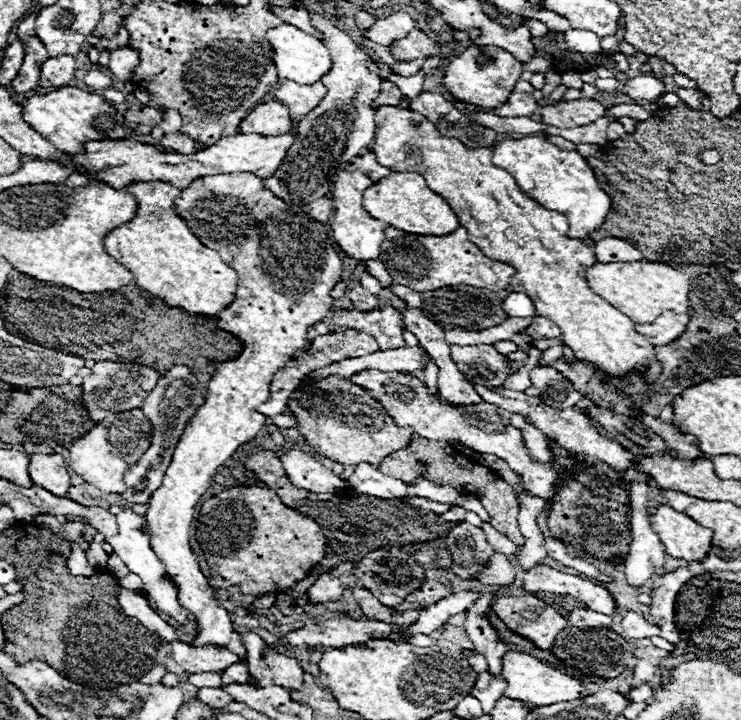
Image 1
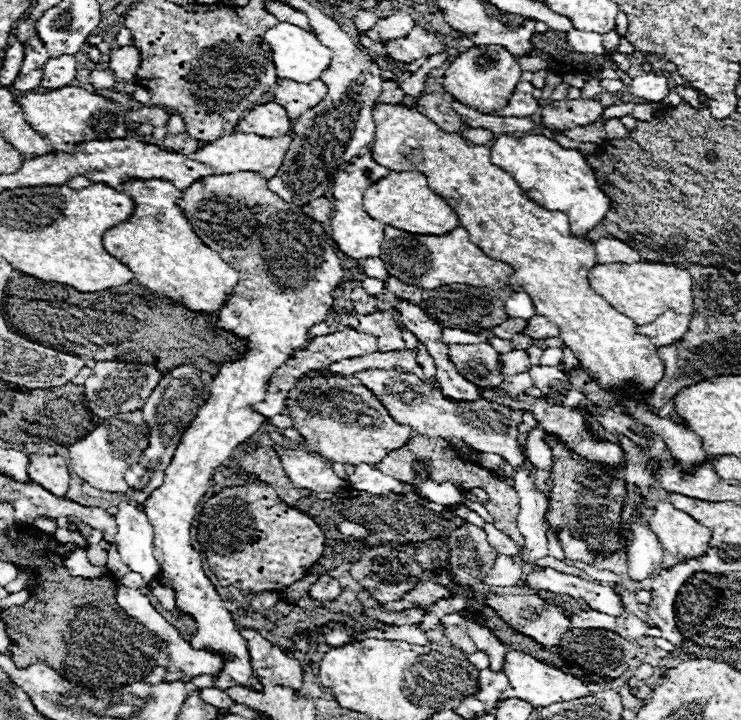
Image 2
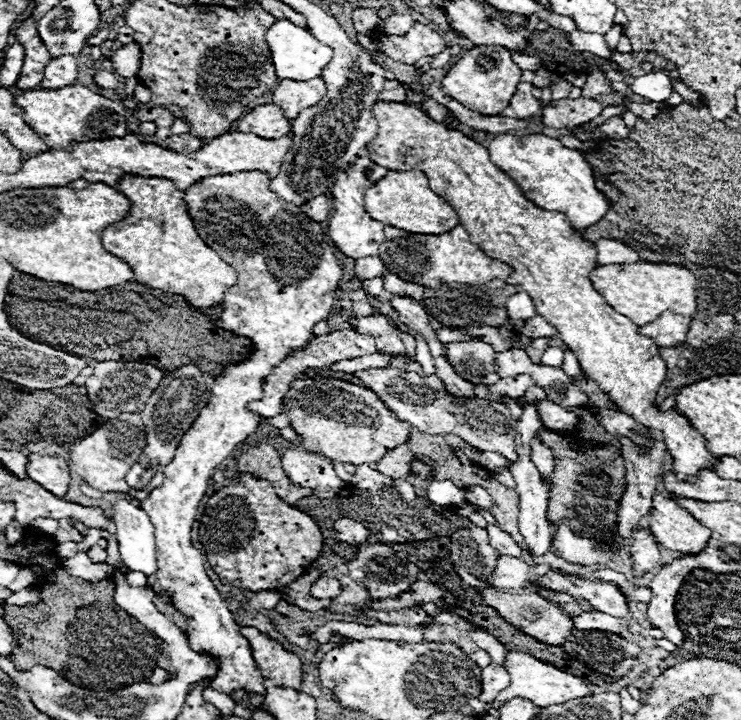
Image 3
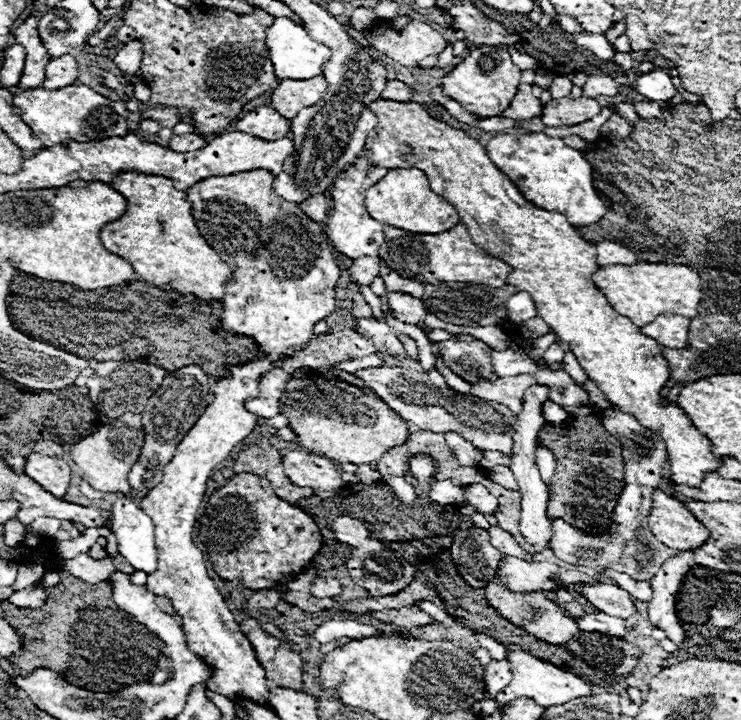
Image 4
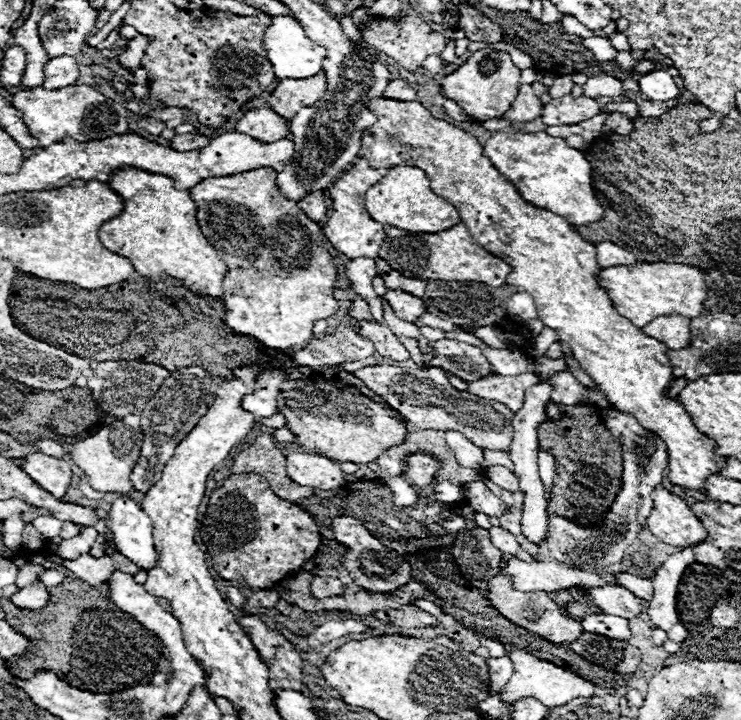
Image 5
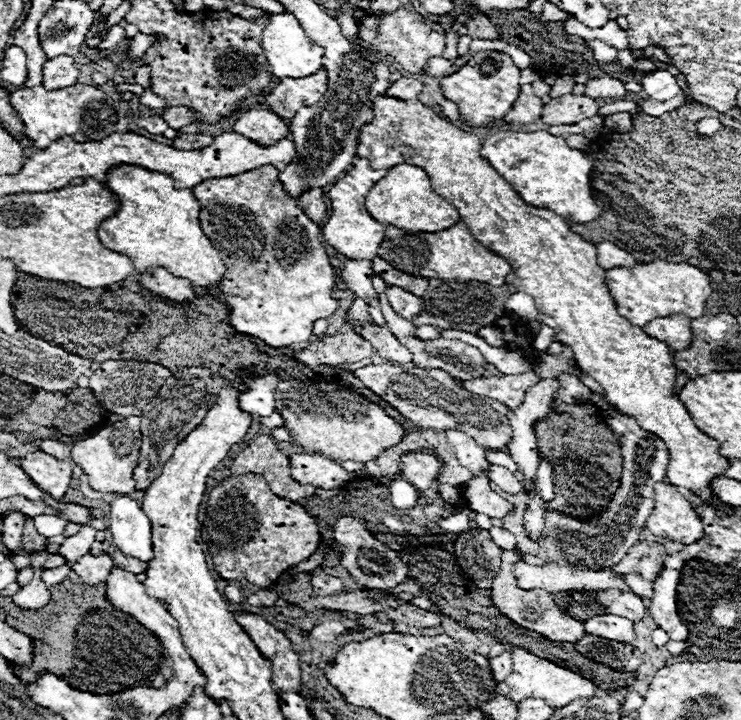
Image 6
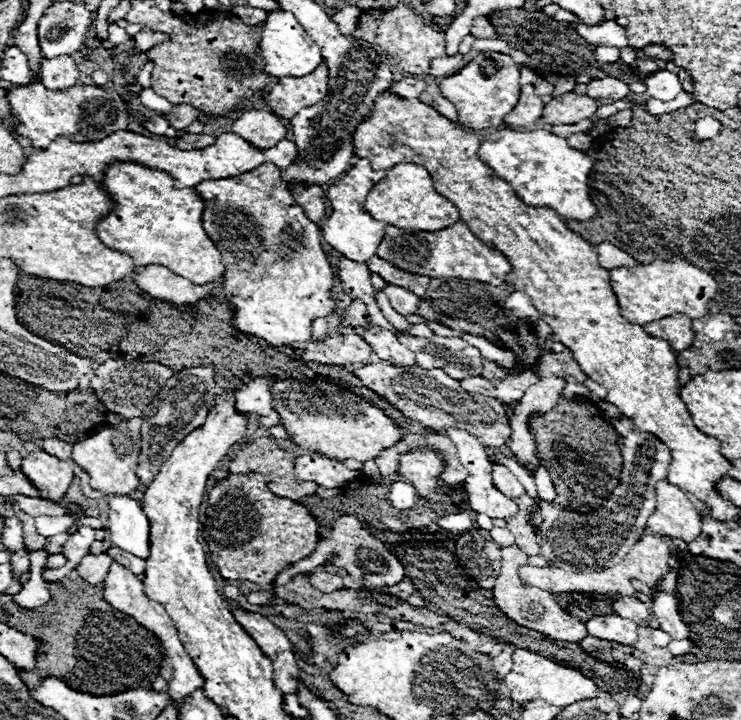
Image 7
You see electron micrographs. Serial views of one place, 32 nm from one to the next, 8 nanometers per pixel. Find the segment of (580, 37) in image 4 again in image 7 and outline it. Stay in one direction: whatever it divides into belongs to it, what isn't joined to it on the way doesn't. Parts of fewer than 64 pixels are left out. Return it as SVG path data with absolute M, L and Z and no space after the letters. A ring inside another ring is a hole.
M594 44L594 56L598 62L618 62L620 60L620 50L616 46L602 46Z

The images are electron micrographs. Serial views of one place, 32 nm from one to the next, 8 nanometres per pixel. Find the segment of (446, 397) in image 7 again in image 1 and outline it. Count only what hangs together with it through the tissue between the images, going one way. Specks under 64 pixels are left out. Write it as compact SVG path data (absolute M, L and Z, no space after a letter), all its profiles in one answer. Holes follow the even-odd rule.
M366 370L366 372L354 374L352 382L362 386L372 398L376 398L398 426L410 426L414 428L416 434L428 440L442 440L442 442L458 440L480 454L496 454L512 468L516 476L522 476L522 482L530 494L544 498L548 504L556 494L558 482L566 478L566 472L556 472L552 464L540 464L532 460L532 456L528 454L528 448L524 446L524 438L520 430L512 428L510 424L510 412L502 408L494 408L494 404L482 402L470 408L450 408L446 404L440 404L438 398L432 398L428 394L428 388L422 386L418 378L406 376L404 372Z

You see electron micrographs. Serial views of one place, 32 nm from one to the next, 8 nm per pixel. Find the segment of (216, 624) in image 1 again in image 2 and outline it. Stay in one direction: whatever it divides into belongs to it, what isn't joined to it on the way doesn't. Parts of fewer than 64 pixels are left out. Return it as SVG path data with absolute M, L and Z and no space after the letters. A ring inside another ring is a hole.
M254 172L216 174L216 176L200 178L194 184L190 184L186 190L182 190L182 198L178 200L178 206L182 214L188 218L198 238L208 248L214 248L222 256L222 260L226 260L226 264L230 264L240 274L234 296L230 298L230 304L226 304L226 308L222 308L222 312L218 314L216 326L246 340L248 350L236 362L218 364L218 374L210 382L210 396L206 404L198 408L196 418L188 424L186 432L182 434L180 444L176 446L174 458L170 466L164 470L166 474L164 484L150 494L150 498L144 502L144 508L154 528L154 552L158 556L158 562L162 564L162 582L174 588L178 608L190 614L196 622L196 634L192 636L190 646L192 648L214 648L216 652L230 652L234 656L234 662L226 664L226 668L222 668L222 672L218 674L218 684L216 684L218 690L226 690L234 684L242 684L242 686L250 686L258 690L262 686L252 672L246 640L240 636L232 620L232 614L224 608L224 600L218 596L216 588L206 578L202 570L200 554L190 546L190 526L196 516L196 506L210 486L214 470L226 458L232 456L238 444L246 442L266 422L266 418L258 416L258 412L254 412L252 406L266 398L270 376L296 350L306 348L310 342L308 330L314 324L324 322L324 318L330 316L332 302L334 302L332 290L342 280L342 262L336 256L334 242L328 238L324 226L312 220L308 214L304 214L302 208L288 204L282 198L278 198L274 192L270 192L266 188L266 178Z

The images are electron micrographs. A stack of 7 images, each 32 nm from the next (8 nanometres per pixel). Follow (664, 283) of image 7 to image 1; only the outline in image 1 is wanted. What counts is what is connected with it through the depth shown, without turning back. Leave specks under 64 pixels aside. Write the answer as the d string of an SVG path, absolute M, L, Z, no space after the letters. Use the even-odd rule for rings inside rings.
M648 260L608 262L608 264L596 262L586 270L586 282L598 296L606 298L610 304L614 304L614 308L630 316L636 324L652 322L666 310L674 310L678 314L686 314L690 310L688 276L660 262L648 262Z

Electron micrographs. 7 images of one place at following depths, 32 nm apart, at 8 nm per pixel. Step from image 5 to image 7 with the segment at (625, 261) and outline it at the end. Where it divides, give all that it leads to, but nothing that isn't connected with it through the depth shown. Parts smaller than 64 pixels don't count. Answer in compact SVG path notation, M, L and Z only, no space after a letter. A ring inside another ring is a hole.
M602 242L596 248L598 248L598 262L606 270L612 270L612 268L632 268L632 266L638 264L628 252L620 250L618 246L614 246L610 242Z

